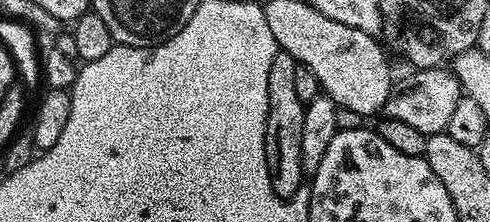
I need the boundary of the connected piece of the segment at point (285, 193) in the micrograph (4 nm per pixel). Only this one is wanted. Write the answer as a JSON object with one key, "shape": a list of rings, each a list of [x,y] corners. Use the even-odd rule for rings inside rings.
{"shape":[[[279,52],[268,68],[268,120],[266,121],[266,159],[268,176],[278,198],[287,200],[295,197],[304,181],[300,136],[304,129],[306,103],[296,96],[296,68],[298,63],[291,54]]]}

